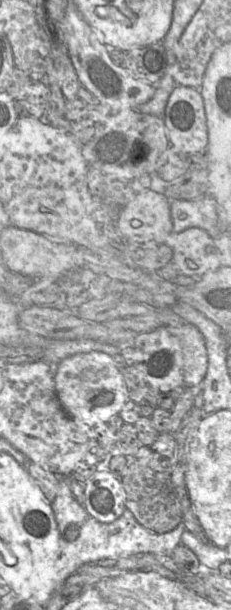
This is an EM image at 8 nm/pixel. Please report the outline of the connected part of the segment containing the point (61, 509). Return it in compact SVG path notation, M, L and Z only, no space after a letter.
M68 477L59 478L59 487L54 501L51 503L58 526L60 538L65 538L68 526L81 526L89 517L86 509L74 498Z

